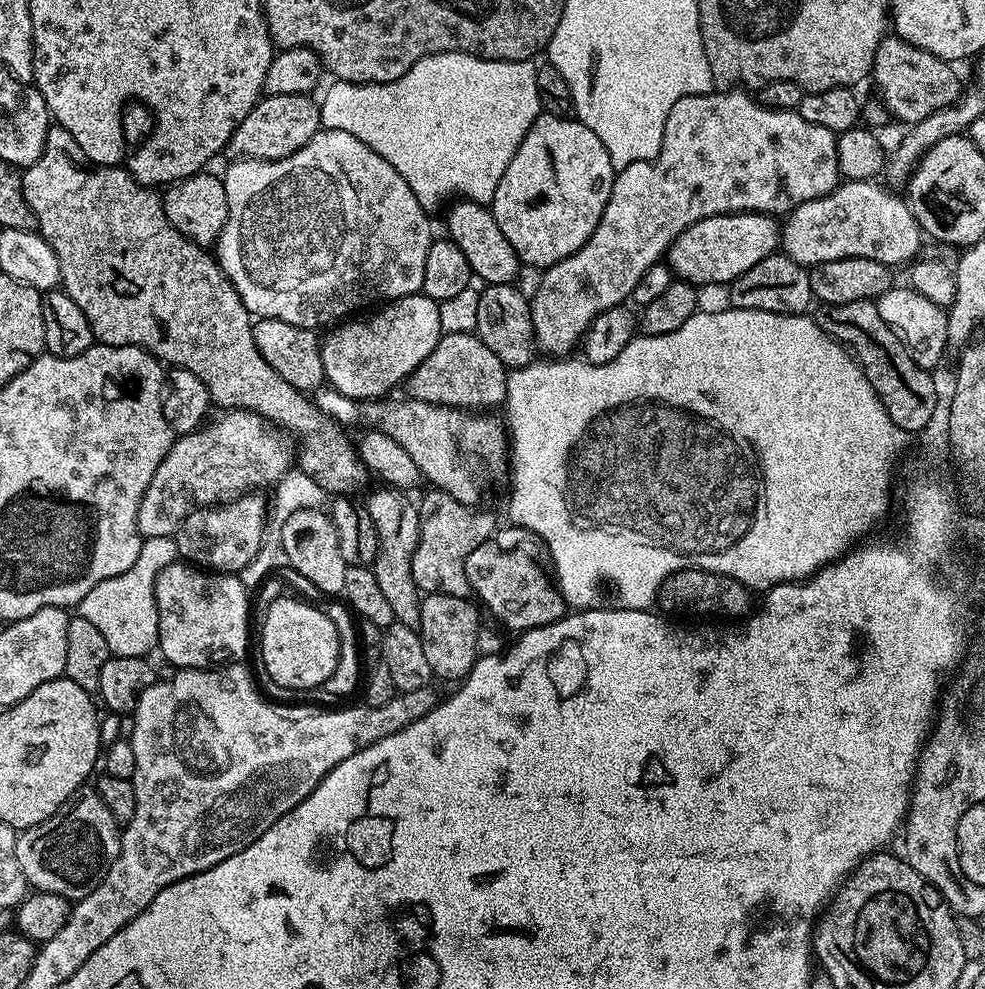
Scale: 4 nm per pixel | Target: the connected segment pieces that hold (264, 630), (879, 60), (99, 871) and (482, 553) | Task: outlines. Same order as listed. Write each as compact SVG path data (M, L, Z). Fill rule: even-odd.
M280 596L264 612L264 625L260 628L260 660L264 663L264 676L273 680L278 686L289 690L295 688L319 689L334 674L334 666L338 666L338 630L334 630L334 622L326 618L323 607L315 608L304 600L295 600L292 596Z
M895 34L885 35L872 63L871 79L880 87L879 99L893 117L905 120L905 125L917 124L926 114L955 104L962 95L960 80L949 61L938 58Z
M82 786L49 820L17 835L18 866L22 866L22 874L35 891L58 894L75 902L86 898L102 882L120 852L121 835L95 787Z
M490 539L466 558L466 578L475 599L486 612L488 607L489 614L496 616L498 623L513 628L516 634L552 624L564 617L566 605L555 583L549 577L548 580L544 577L543 570L526 553L503 552L496 543L495 539Z

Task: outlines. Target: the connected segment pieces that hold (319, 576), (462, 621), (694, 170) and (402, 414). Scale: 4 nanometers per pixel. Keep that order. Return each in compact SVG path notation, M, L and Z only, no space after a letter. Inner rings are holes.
M303 508L284 524L279 525L280 544L284 547L284 556L288 564L308 584L313 584L320 592L325 592L328 598L336 598L344 591L346 570L349 564L342 558L338 550L338 532L334 530L334 522L327 511L320 508Z
M430 592L421 599L418 631L422 650L426 654L432 675L437 681L453 680L453 682L459 682L468 675L468 671L476 664L478 653L481 651L481 649L479 650L479 611L481 612L481 609L466 596Z
M713 90L699 96L683 96L670 106L670 114L666 118L666 126L662 134L662 150L652 160L634 162L630 166L619 169L616 180L612 183L610 198L606 202L606 210L590 238L574 254L562 258L558 263L543 269L540 285L536 293L531 293L532 321L534 322L534 334L536 335L536 347L541 353L552 358L564 358L569 355L572 347L579 345L588 333L590 322L598 314L602 314L611 308L619 308L624 300L640 284L640 279L655 266L665 259L670 245L675 242L687 228L694 226L694 222L702 222L711 216L725 216L731 212L767 212L769 214L787 214L800 204L810 202L814 198L822 198L832 193L841 183L842 177L838 168L838 146L836 145L837 133L826 130L826 126L814 126L814 122L806 122L806 118L800 116L799 111L784 112L781 108L767 108L761 104L755 95L744 90Z
M321 386L316 389L314 393L314 403L318 406L318 410L322 410L324 414L332 417L333 420L336 421L337 424L341 426L347 426L347 424L368 424L364 426L371 426L377 432L385 432L389 438L391 438L394 442L398 442L398 446L402 446L402 450L406 450L406 454L410 454L410 458L414 462L414 466L418 466L418 470L420 471L421 477L425 481L429 480L431 487L433 489L439 490L441 492L445 492L446 494L450 494L453 496L455 500L458 502L462 502L463 504L470 504L473 506L479 505L481 502L480 499L483 498L484 495L487 494L488 491L492 488L492 479L495 476L505 475L506 472L506 461L510 456L510 437L508 435L508 430L503 419L500 420L496 416L496 414L477 414L472 410L465 410L462 408L447 408L446 406L438 406L437 404L431 404L430 402L422 402L421 400L414 400L411 398L403 398L404 400L392 400L393 398L381 398L378 400L351 400L348 396L343 396L338 389L331 386Z

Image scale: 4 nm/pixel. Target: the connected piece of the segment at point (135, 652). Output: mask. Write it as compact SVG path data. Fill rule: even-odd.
M172 536L147 538L138 550L138 559L126 574L106 578L82 598L78 615L86 618L106 638L109 653L114 656L147 657L160 638L160 611L156 605L156 575L168 564L177 563L176 542Z

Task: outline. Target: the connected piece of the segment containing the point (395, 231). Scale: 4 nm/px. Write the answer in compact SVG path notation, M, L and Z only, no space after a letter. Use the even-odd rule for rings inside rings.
M321 127L320 131L314 134L314 138L310 138L310 142L306 142L306 146L302 146L302 150L298 150L286 158L282 158L281 160L249 160L247 158L236 158L233 159L231 163L232 165L230 165L225 172L222 172L224 189L226 190L226 206L228 207L228 213L226 214L226 226L222 226L220 237L216 239L214 245L214 255L220 269L223 270L226 274L226 278L234 286L234 290L238 290L238 298L242 298L242 302L246 306L246 310L251 312L253 317L261 320L274 318L275 320L286 322L290 326L320 330L325 326L335 325L337 322L343 321L345 318L359 313L361 310L364 310L359 310L359 308L364 308L367 304L373 303L372 305L375 305L377 302L397 300L403 296L415 296L421 291L422 274L426 274L426 254L430 254L430 246L432 245L434 239L432 224L428 221L429 213L418 202L418 198L414 198L414 190L410 190L410 186L406 186L406 178L402 178L402 174L398 174L398 170L394 170L394 166L390 166L390 162L386 162L386 158L382 158L378 154L374 154L374 150L370 150L370 146L366 146L366 142L358 142L358 138L354 138L354 134L346 134L346 130L334 130L333 128Z

